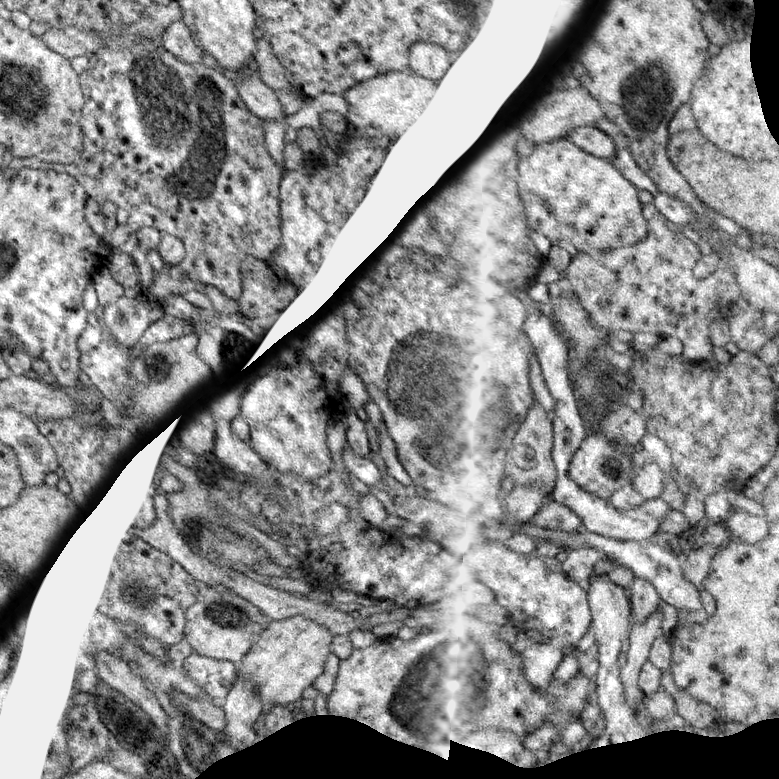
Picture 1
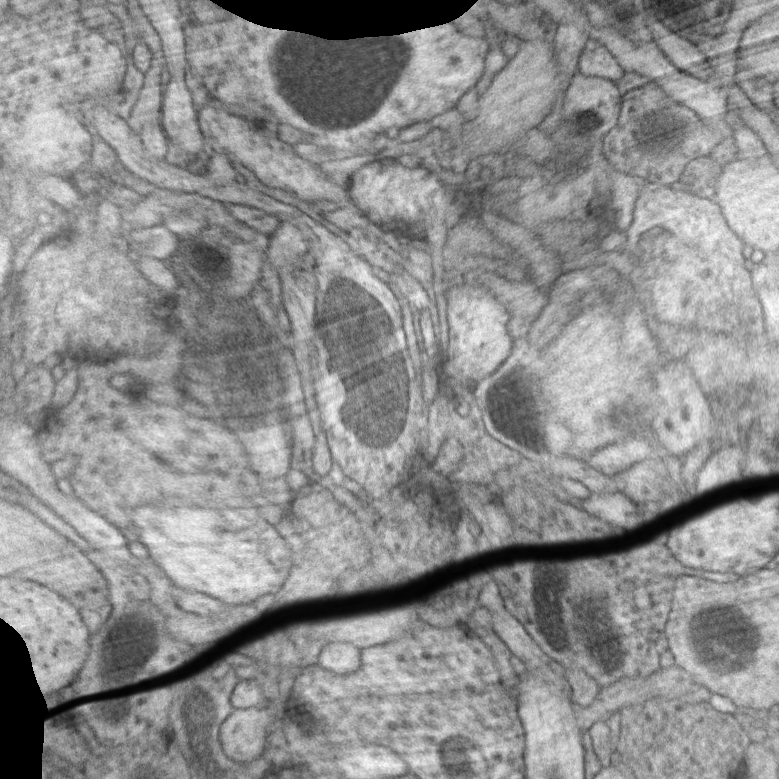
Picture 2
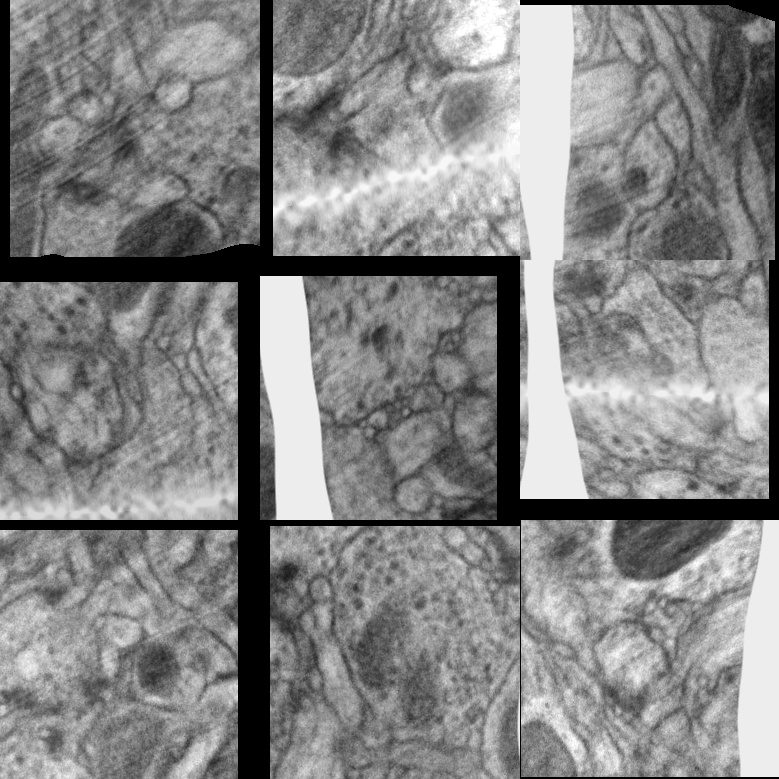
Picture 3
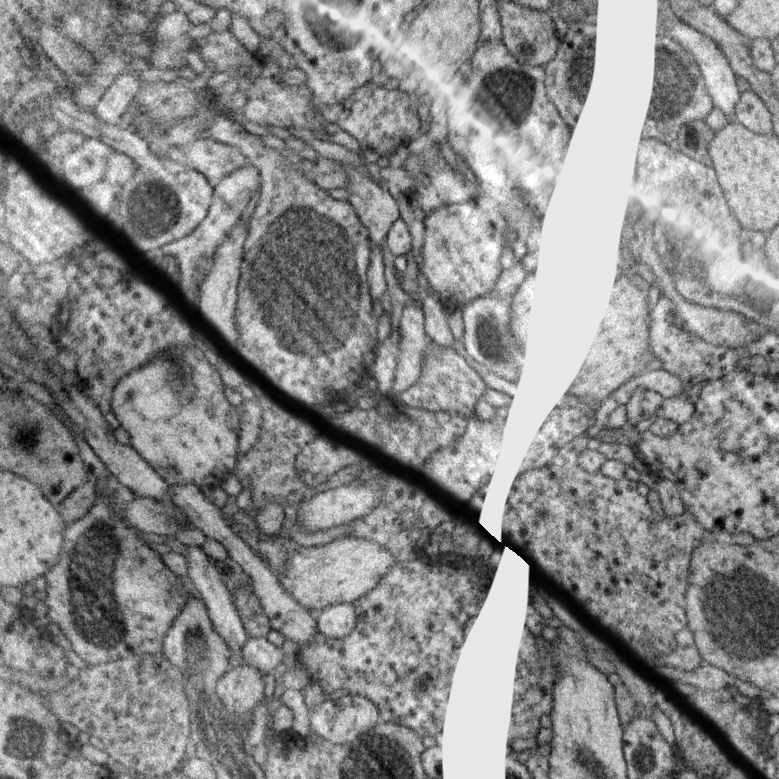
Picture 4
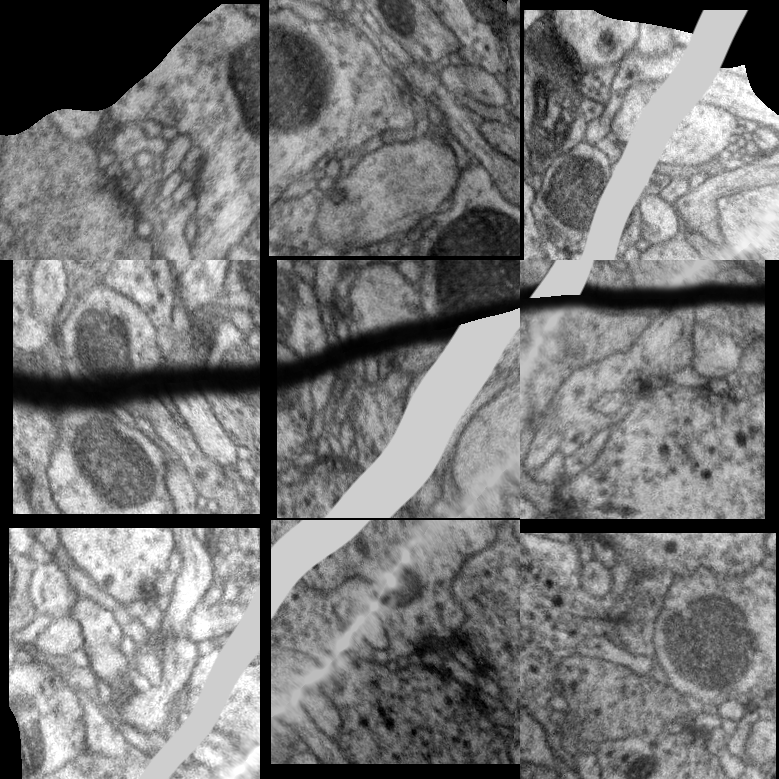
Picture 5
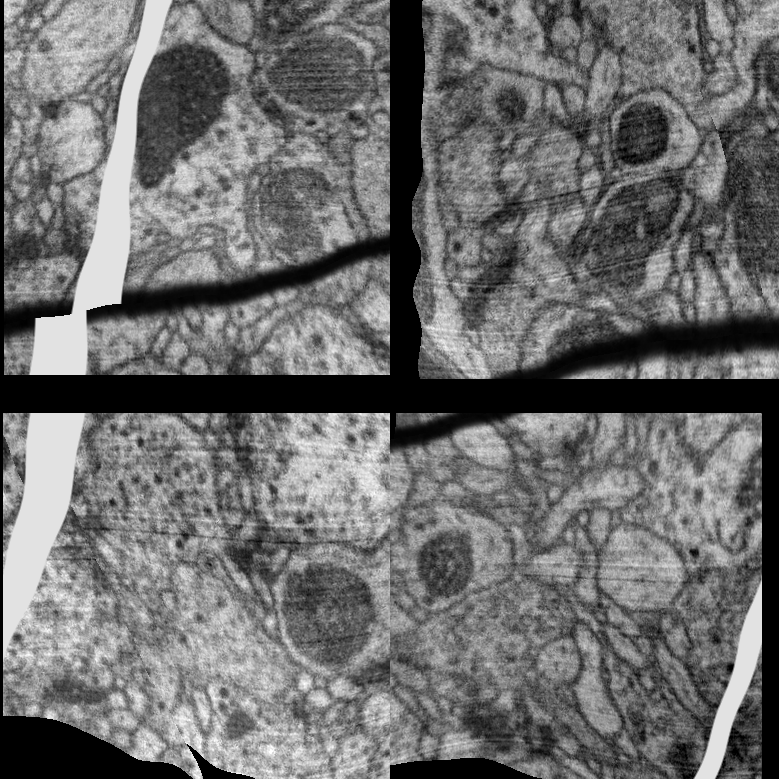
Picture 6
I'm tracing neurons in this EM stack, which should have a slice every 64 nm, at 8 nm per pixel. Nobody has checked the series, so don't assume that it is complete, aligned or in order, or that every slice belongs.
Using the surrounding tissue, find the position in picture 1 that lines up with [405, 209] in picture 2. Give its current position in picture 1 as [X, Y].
[391, 558]

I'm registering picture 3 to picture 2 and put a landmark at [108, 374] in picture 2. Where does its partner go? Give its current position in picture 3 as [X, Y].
[40, 725]

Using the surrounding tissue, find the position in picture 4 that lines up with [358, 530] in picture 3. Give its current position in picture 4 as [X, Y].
[473, 490]

